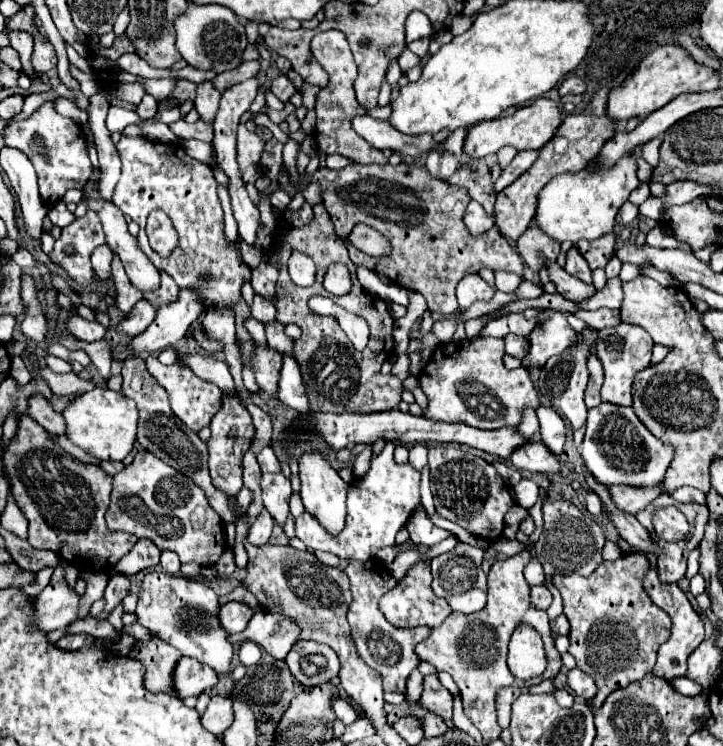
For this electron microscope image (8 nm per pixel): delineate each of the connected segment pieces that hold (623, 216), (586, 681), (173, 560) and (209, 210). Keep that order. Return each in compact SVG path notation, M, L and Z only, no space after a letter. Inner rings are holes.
M627 201L621 206L621 210L619 210L619 214L617 214L617 222L623 224L623 226L627 226L627 224L631 224L637 216L639 216L639 206L635 206L635 204Z
M575 668L575 670L569 670L569 674L567 674L567 684L569 684L569 688L577 694L577 696L581 696L581 698L593 698L595 694L597 694L597 684L595 684L595 680L589 676L589 674L585 674L583 670L579 670L579 668Z
M161 550L161 562L159 564L161 564L161 568L167 574L177 574L179 572L179 566L181 566L179 556L175 552L171 552L171 550Z
M121 136L121 142L117 144L117 150L119 150L119 156L121 156L121 162L123 162L123 172L121 172L119 184L115 186L115 198L113 198L113 204L119 206L119 208L123 210L123 214L129 214L129 216L139 224L139 236L137 236L139 248L141 248L141 250L145 252L145 256L155 264L155 268L161 270L161 272L167 272L167 274L175 280L177 286L181 286L181 288L191 288L191 290L195 290L195 292L201 296L201 300L203 300L203 314L201 314L201 318L203 318L209 310L223 310L223 308L229 308L231 312L235 312L235 306L237 306L237 302L241 300L241 288L243 288L243 284L245 284L245 282L251 282L251 268L249 268L247 264L241 262L239 252L237 252L237 248L235 248L235 242L229 242L229 240L225 238L225 232L223 232L223 208L221 208L221 202L219 202L219 196L217 196L217 186L219 186L219 184L217 184L217 180L215 180L215 176L213 176L213 168L211 168L209 164L205 164L205 162L199 162L199 160L187 156L185 150L183 150L179 144L165 144L165 142L149 140L149 138L143 138L143 136L141 136L141 138ZM157 208L159 208L159 210L165 210L165 214L173 220L175 230L179 230L179 246L173 250L171 258L159 258L159 256L151 250L149 240L147 240L147 234L145 234L145 220L147 220L147 214L149 214L151 210L157 210Z

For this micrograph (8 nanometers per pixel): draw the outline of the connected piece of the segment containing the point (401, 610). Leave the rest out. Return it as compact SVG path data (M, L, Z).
M419 562L415 564L407 576L403 580L399 580L399 586L395 586L395 590L389 590L389 594L385 594L381 598L381 610L383 614L389 618L389 622L393 626L399 628L415 628L415 626L429 626L429 628L437 628L445 622L445 618L451 614L451 606L437 598L431 590L431 570L429 570L429 562Z

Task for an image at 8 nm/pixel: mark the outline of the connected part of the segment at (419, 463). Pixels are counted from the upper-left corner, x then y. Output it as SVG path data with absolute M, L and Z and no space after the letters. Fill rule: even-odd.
M427 446L421 448L409 448L409 464L415 470L423 470L427 466Z

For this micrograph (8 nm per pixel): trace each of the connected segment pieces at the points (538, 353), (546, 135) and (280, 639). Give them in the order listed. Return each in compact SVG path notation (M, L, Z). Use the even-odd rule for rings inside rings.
M555 312L549 320L537 324L529 334L531 346L529 354L523 358L523 368L541 370L551 356L565 352L575 346L575 342L579 344L579 340L583 340L583 336L569 326L567 314Z
M537 98L533 104L527 104L519 108L513 116L509 118L495 118L491 122L479 122L467 130L463 152L469 154L471 158L483 158L487 154L499 152L503 146L515 146L517 150L531 150L531 148L543 148L551 136L555 134L557 126L561 124L561 114L559 108L553 100L549 98Z
M255 612L247 628L241 633L229 635L228 641L236 649L236 644L253 640L261 648L265 648L273 658L283 660L287 652L293 648L297 634L299 634L299 628L295 628L295 622L287 622L287 618L279 614Z

